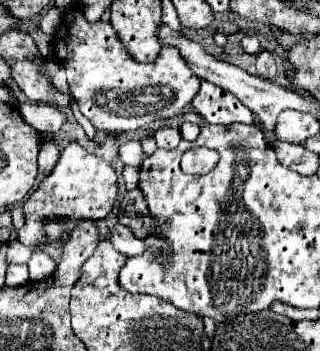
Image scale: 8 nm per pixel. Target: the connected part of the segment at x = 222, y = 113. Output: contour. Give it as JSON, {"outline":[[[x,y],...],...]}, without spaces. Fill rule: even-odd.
{"outline":[[[201,80],[201,92],[197,92],[193,98],[193,110],[203,118],[205,124],[253,124],[255,120],[253,112],[249,112],[249,108],[245,108],[237,96],[205,80]]]}

